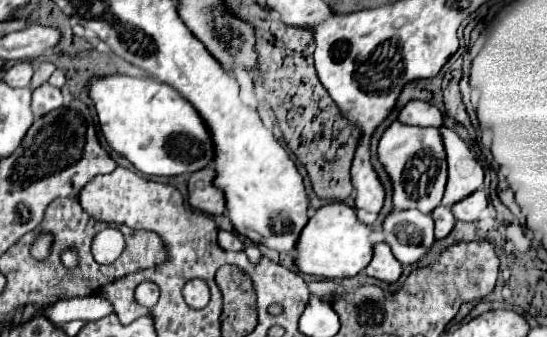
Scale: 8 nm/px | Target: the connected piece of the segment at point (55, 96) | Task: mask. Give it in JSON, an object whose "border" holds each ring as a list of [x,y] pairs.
{"border":[[[48,82],[32,92],[32,100],[34,100],[34,116],[38,116],[38,118],[64,106],[64,98],[62,98],[60,90],[50,86]]]}

